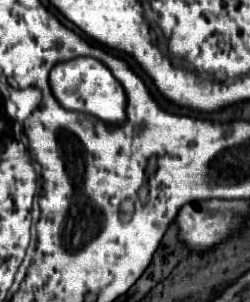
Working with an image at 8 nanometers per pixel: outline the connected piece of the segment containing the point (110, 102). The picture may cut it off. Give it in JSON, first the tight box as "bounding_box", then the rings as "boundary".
{"bounding_box":[50,56,126,124],"boundary":[[[80,56],[68,62],[56,64],[50,72],[50,88],[54,98],[60,102],[62,108],[72,112],[82,112],[102,120],[104,124],[124,124],[126,122],[126,92],[122,84],[112,76],[110,68],[96,58]]]}

